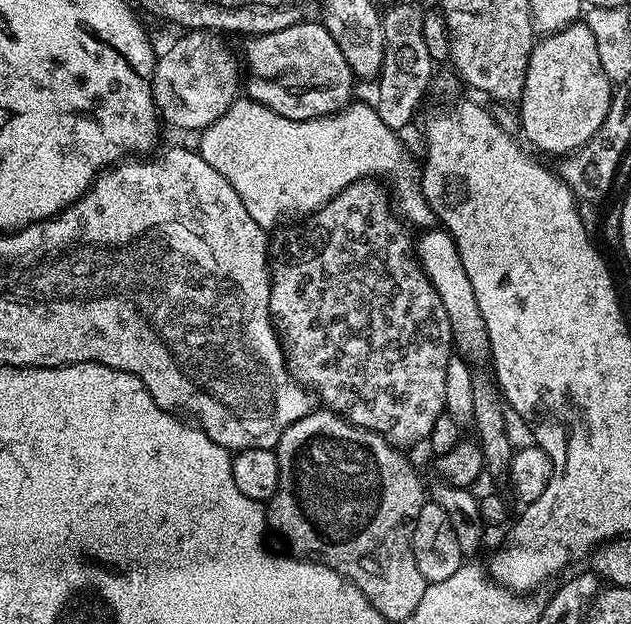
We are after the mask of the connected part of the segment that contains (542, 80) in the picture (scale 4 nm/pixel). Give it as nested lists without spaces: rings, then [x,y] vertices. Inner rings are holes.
[[[576,21],[534,42],[519,100],[521,127],[539,150],[564,157],[593,140],[607,117],[613,92],[599,61],[595,33],[591,33],[588,22]]]

